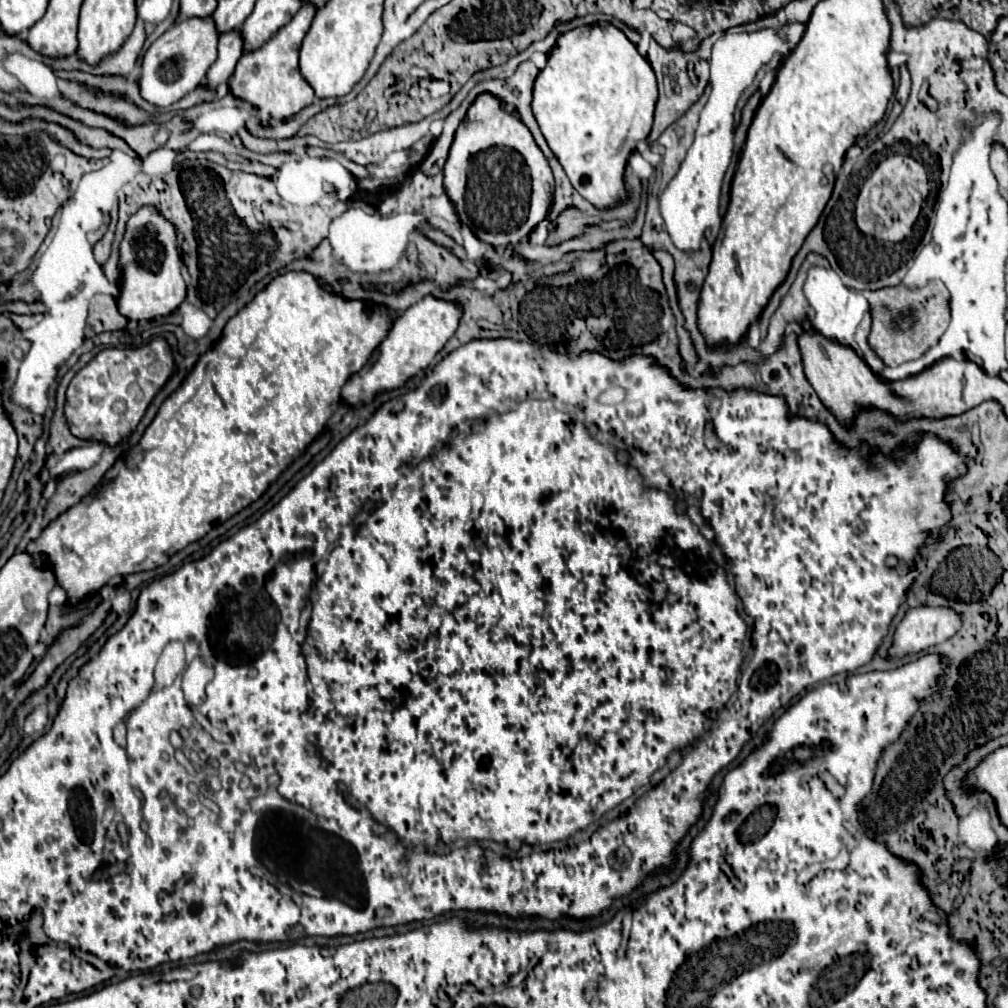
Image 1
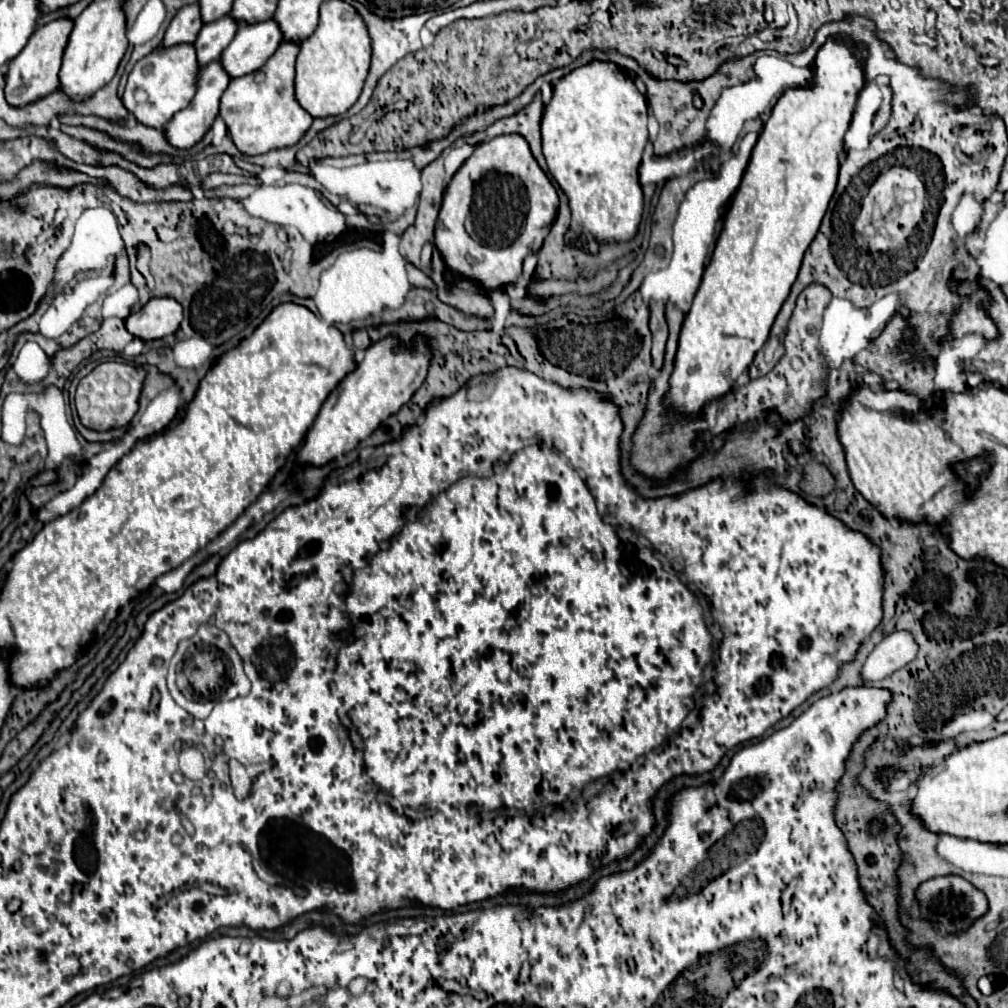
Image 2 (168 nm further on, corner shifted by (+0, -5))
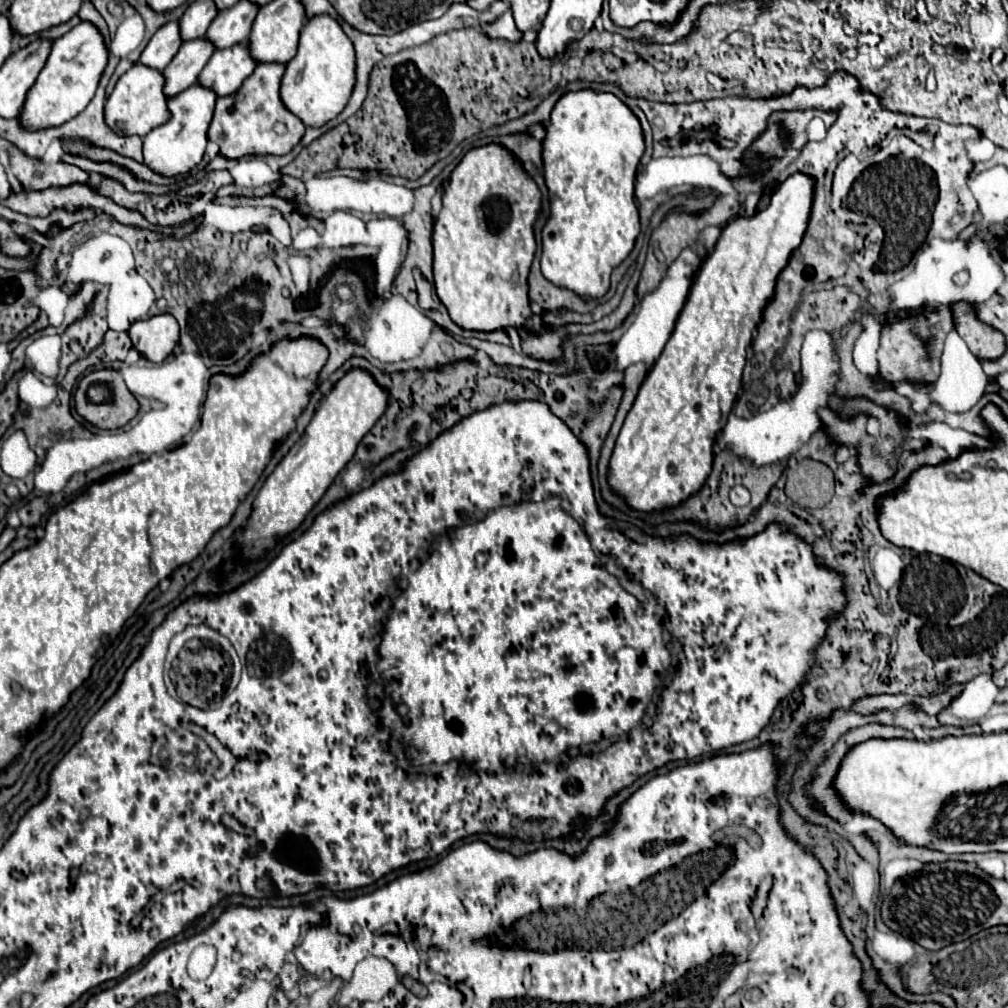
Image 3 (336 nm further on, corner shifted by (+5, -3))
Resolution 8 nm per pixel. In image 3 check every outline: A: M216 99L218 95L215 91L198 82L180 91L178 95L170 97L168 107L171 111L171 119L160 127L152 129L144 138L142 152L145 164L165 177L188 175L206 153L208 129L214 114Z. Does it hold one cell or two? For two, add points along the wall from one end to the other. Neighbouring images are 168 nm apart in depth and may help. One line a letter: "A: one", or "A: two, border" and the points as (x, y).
A: one

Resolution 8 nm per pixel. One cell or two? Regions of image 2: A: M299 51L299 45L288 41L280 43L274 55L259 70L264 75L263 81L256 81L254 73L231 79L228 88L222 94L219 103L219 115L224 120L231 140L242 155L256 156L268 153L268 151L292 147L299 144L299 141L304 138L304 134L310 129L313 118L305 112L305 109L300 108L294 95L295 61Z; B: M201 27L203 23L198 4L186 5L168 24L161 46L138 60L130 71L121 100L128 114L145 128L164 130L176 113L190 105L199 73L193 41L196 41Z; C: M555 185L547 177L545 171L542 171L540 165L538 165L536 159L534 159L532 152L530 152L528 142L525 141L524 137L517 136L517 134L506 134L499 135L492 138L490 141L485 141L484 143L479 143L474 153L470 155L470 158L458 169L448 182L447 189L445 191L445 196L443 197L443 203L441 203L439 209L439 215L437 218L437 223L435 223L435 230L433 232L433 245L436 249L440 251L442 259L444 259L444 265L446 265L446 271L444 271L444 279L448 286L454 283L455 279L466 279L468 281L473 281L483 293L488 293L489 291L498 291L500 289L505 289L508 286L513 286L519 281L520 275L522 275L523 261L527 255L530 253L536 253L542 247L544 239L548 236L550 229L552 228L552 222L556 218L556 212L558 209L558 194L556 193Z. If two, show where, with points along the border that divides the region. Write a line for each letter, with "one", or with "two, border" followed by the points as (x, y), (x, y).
A: one
B: two, border (192, 44), (176, 44), (171, 47), (160, 46)
C: one

